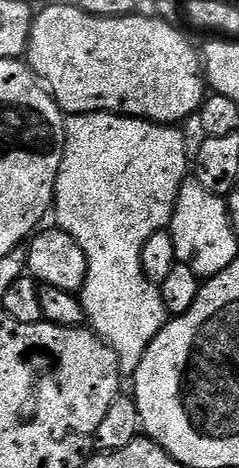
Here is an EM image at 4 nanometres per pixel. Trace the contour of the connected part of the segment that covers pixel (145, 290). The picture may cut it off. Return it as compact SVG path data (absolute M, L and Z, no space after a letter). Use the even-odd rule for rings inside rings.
M91 111L88 115L68 115L64 120L64 156L60 172L56 178L56 197L54 200L54 216L56 215L55 226L59 230L70 233L78 245L82 245L82 253L86 253L88 262L88 276L84 282L82 298L84 300L84 318L87 326L95 331L104 342L118 353L118 365L121 376L135 376L138 365L142 365L142 357L146 357L146 349L154 337L164 328L170 316L166 305L160 296L160 288L151 283L140 264L140 248L142 246L142 234L140 235L140 211L148 211L152 207L152 179L176 179L183 181L190 175L190 147L184 140L184 135L175 126L166 123L152 123L148 119L131 119L128 115L110 115L107 111Z

